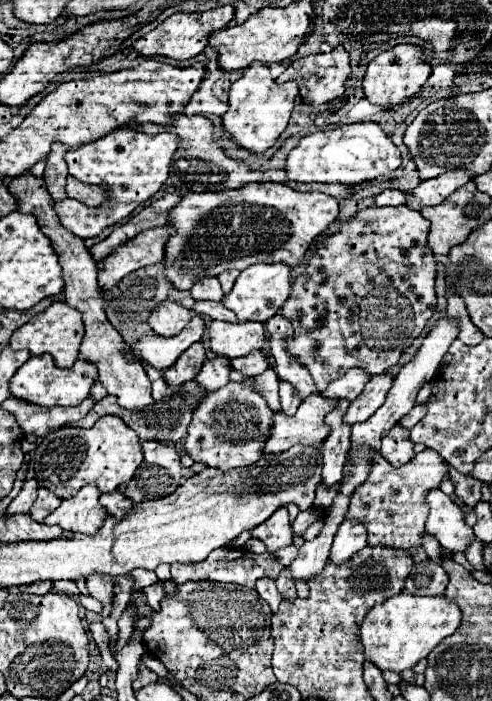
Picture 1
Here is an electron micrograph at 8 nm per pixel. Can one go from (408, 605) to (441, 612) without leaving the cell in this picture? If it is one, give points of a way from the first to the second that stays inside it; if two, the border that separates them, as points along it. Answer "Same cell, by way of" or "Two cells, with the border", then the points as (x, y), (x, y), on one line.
Same cell, by way of (414, 611)

